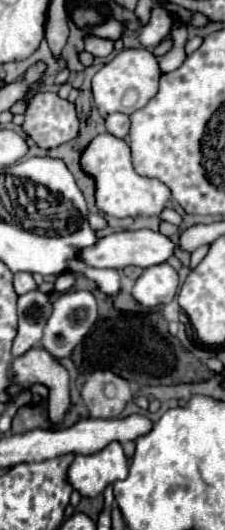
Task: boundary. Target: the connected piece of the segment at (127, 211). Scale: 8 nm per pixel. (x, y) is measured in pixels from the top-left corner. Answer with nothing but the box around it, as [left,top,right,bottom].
[81,133,171,217]

